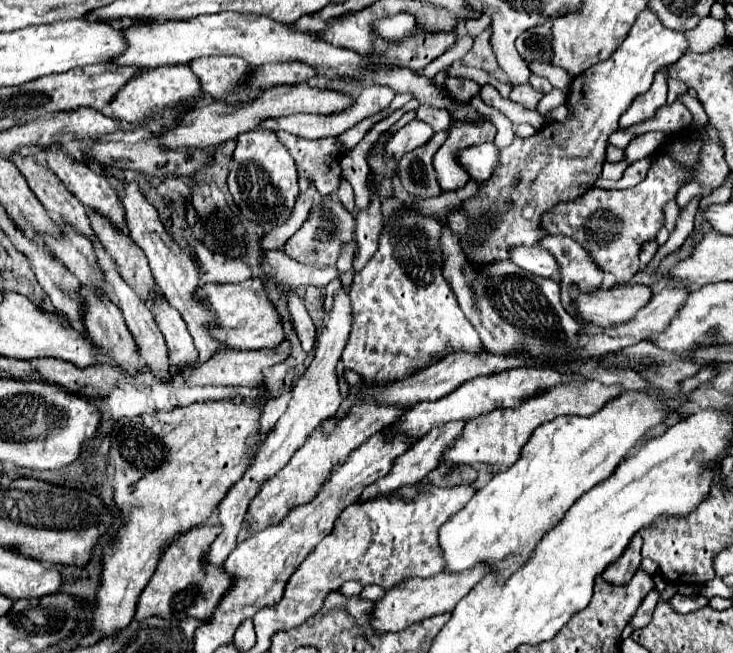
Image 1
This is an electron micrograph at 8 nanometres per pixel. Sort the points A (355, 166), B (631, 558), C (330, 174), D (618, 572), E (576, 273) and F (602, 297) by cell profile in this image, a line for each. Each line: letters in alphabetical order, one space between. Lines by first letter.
A
B D
C
E
F

